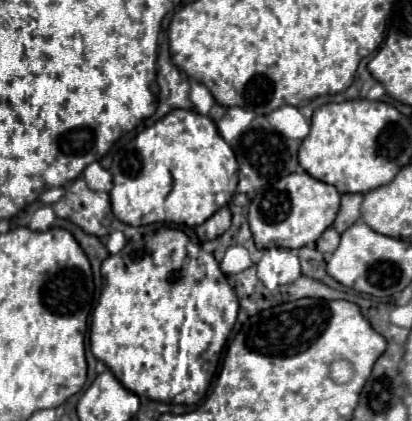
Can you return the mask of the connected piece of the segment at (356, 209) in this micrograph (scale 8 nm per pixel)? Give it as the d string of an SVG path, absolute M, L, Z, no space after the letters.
M342 194L340 210L332 224L336 232L342 234L346 228L350 228L360 218L360 204L362 204L362 194Z

